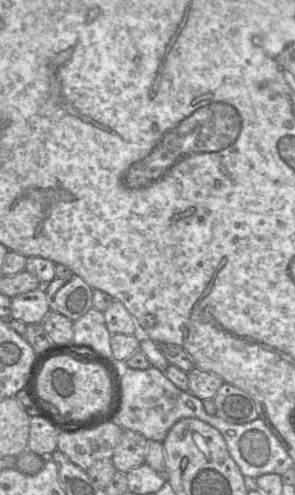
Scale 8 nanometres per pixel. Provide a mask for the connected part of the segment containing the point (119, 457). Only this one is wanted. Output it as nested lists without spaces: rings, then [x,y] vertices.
[[[124,429],[111,458],[115,468],[127,473],[145,463],[148,442],[143,435]]]

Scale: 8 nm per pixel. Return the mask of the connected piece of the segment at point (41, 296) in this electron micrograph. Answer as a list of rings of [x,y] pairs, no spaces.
[[[44,287],[11,298],[11,316],[28,324],[40,324],[50,312]]]

